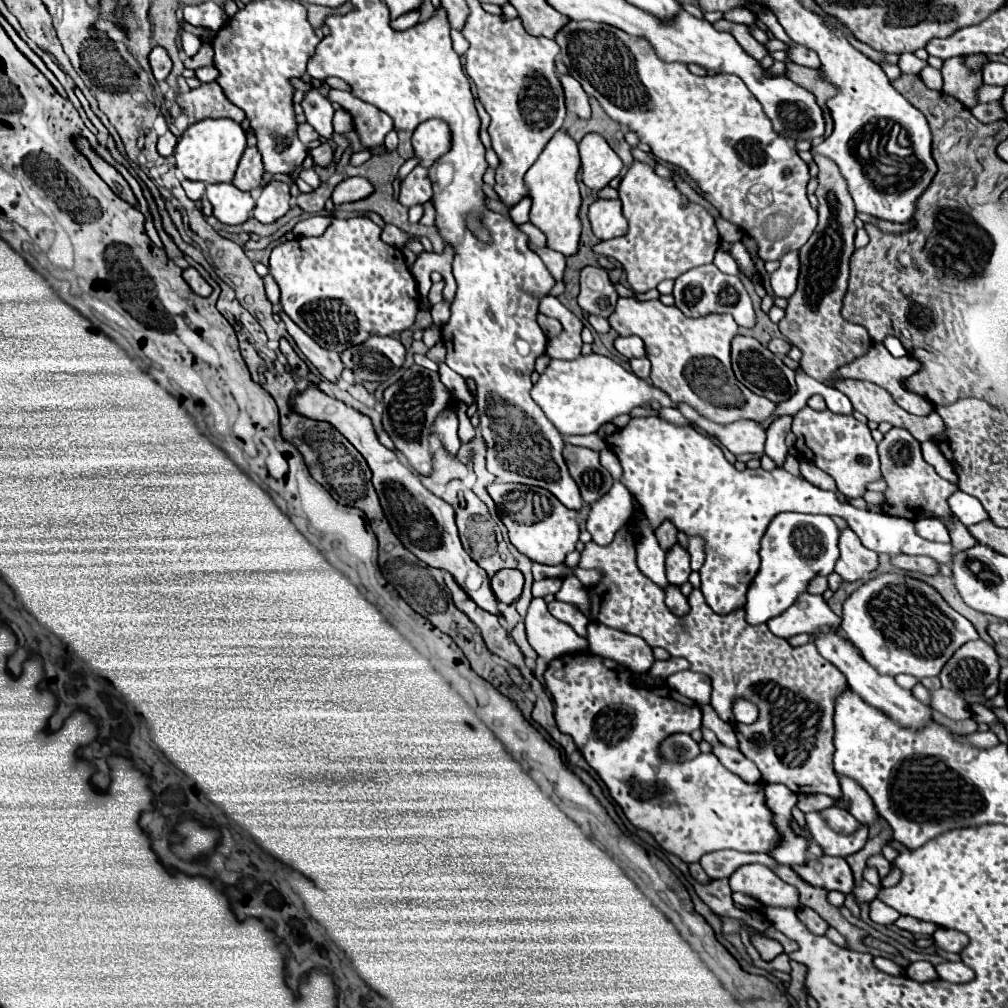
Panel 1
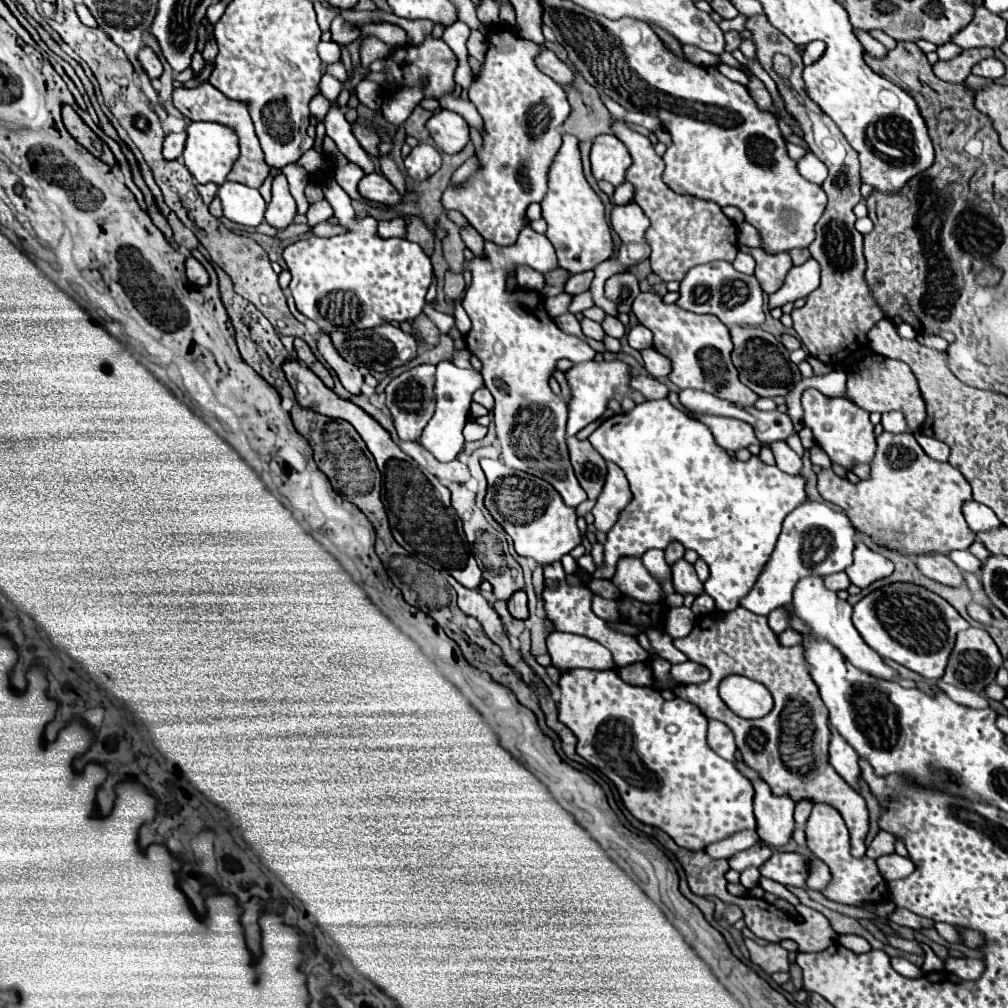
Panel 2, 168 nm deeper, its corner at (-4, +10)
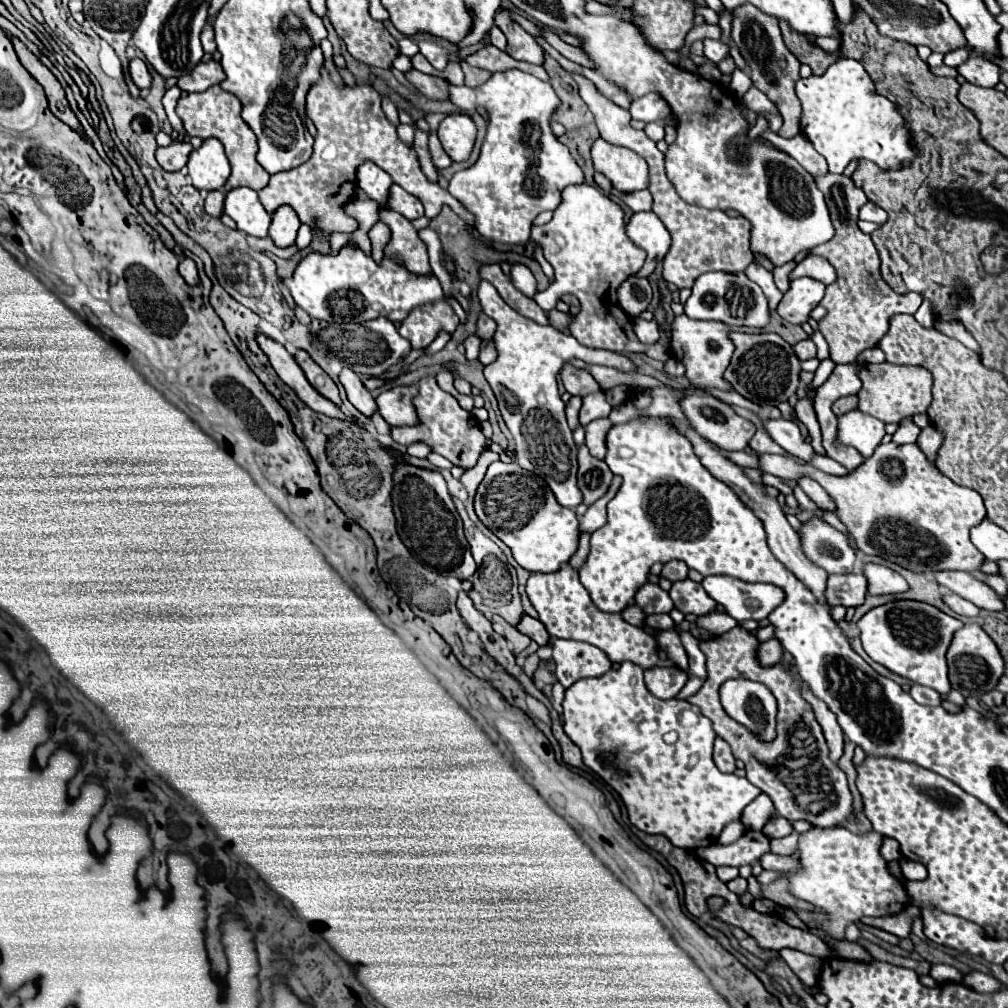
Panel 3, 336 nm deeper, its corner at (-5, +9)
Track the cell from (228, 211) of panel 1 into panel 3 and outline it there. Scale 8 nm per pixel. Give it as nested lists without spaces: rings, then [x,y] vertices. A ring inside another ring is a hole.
[[[237,187],[225,195],[225,213],[237,223],[237,229],[251,237],[267,237],[271,215],[263,211],[259,197],[249,187]]]

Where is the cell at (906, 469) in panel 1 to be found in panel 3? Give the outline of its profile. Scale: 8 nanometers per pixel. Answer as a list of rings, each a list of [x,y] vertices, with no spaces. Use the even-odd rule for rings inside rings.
[[[881,443],[875,453],[847,477],[823,473],[809,463],[797,463],[785,455],[761,455],[761,471],[787,481],[811,477],[827,489],[837,503],[837,517],[847,525],[857,549],[865,555],[883,557],[915,573],[973,573],[985,561],[969,539],[969,531],[985,519],[981,495],[969,487],[951,483],[951,479],[927,461],[917,443]]]

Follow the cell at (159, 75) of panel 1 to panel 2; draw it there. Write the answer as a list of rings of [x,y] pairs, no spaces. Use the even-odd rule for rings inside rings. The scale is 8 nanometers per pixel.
[[[144,46],[144,48],[138,52],[138,60],[142,62],[142,66],[144,66],[144,70],[148,72],[150,78],[158,78],[158,76],[162,74],[162,70],[164,70],[158,54],[156,54],[152,48],[148,48],[148,46]]]

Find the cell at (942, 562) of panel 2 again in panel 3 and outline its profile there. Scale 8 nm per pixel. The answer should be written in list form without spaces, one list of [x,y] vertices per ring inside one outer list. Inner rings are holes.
[[[937,571],[935,579],[941,587],[975,603],[979,609],[987,609],[987,611],[1003,611],[1005,609],[1003,599],[995,591],[991,591],[991,587],[987,583],[975,579],[971,573]]]

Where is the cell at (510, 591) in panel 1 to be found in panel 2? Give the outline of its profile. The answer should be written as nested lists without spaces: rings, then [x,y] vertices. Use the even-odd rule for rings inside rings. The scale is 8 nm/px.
[[[518,590],[508,598],[508,610],[514,618],[528,618],[528,606],[526,606],[526,592]]]

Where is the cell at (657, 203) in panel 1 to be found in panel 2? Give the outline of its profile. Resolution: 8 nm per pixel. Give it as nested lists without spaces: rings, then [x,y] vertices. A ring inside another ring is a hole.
[[[624,122],[614,124],[614,134],[626,144],[630,156],[632,156],[632,166],[626,170],[626,182],[634,186],[634,202],[644,210],[644,214],[650,218],[650,228],[646,230],[646,244],[650,246],[650,268],[654,274],[658,274],[664,282],[670,280],[682,280],[684,274],[698,264],[708,264],[714,260],[728,260],[732,262],[736,258],[736,226],[730,222],[722,210],[714,202],[706,202],[700,198],[694,198],[690,194],[678,194],[674,192],[666,182],[662,182],[662,172],[664,172],[664,162],[660,156],[656,156],[654,146],[650,144],[648,138],[642,134],[630,130]]]

